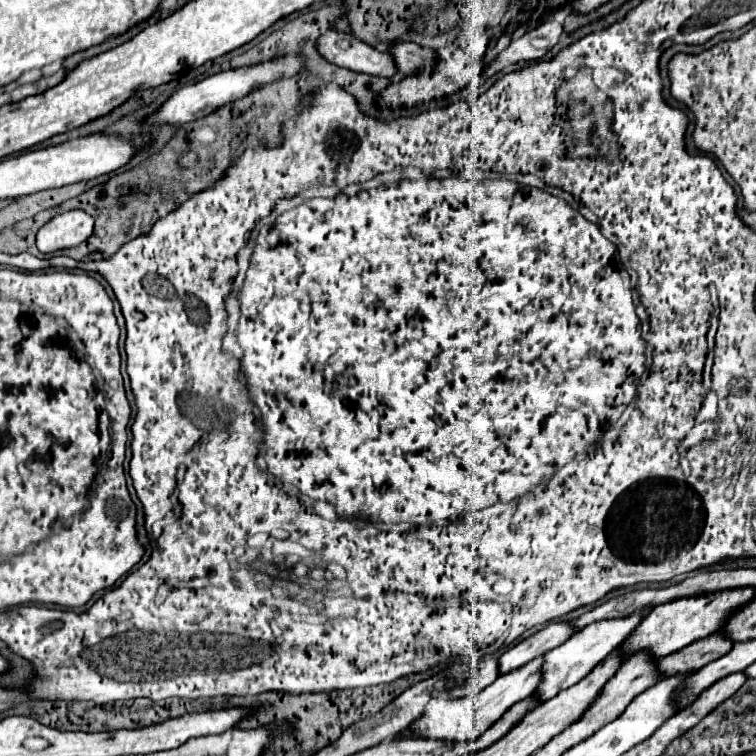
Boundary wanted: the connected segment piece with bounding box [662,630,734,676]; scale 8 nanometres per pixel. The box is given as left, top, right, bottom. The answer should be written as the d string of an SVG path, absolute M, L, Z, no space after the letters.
M714 632L706 638L698 638L692 644L684 646L678 652L672 652L662 658L662 670L666 670L666 676L682 672L682 670L700 670L706 666L706 662L712 662L714 658L720 658L730 650L734 642L722 632Z

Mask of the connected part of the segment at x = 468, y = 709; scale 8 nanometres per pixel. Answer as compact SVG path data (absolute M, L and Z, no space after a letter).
M538 656L530 660L526 666L520 666L518 670L512 670L510 674L498 676L486 690L474 696L458 698L458 700L448 700L448 698L432 698L426 706L426 714L414 726L410 726L410 732L420 736L420 738L436 738L436 740L472 740L478 738L484 730L492 726L512 704L518 700L528 698L540 684L542 684L542 662L544 656Z

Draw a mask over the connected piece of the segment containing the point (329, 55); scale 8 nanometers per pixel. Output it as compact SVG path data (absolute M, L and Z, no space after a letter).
M326 30L324 34L318 36L316 50L328 62L350 68L354 72L364 72L384 78L392 78L396 74L394 60L386 52L380 52L346 32Z

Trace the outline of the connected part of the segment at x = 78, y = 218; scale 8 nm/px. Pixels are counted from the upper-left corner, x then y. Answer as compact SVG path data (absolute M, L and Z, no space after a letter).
M76 208L48 220L36 236L36 246L42 254L56 252L60 248L78 246L94 230L94 218L84 210Z

